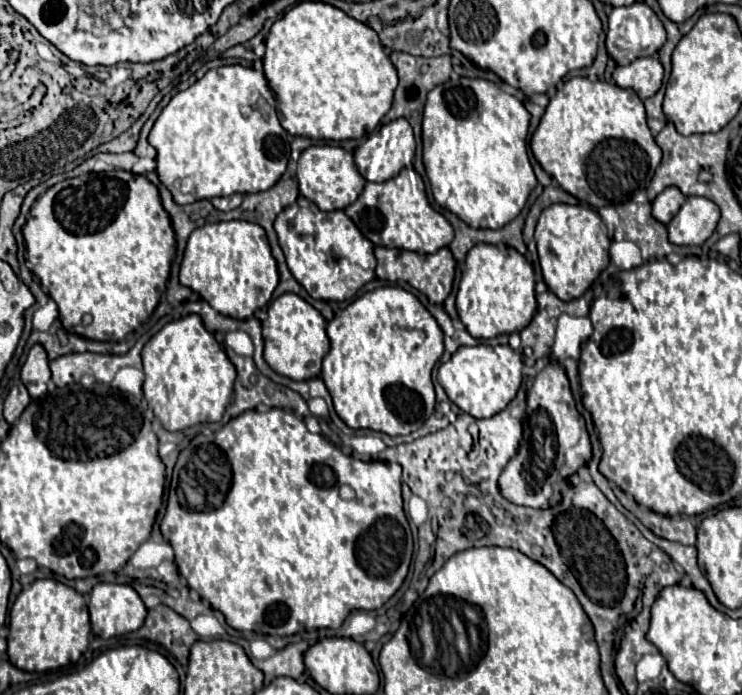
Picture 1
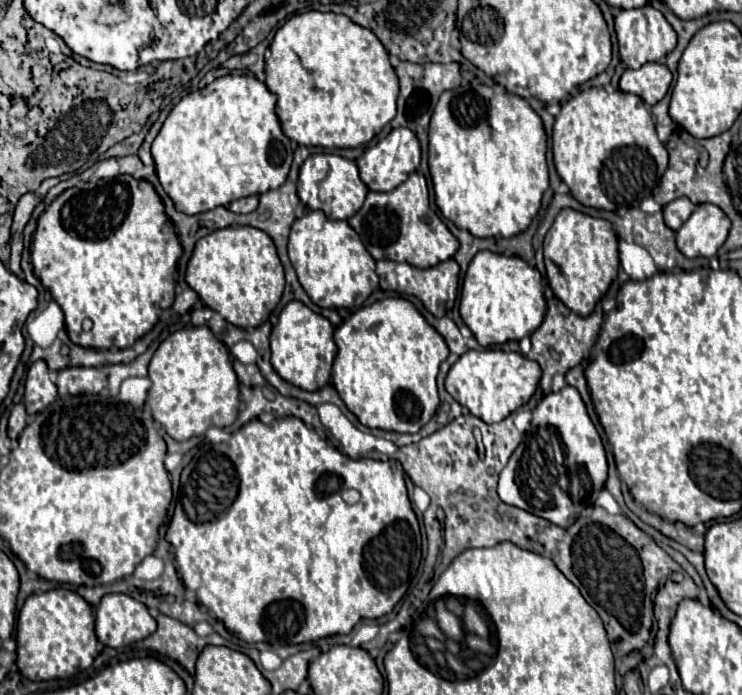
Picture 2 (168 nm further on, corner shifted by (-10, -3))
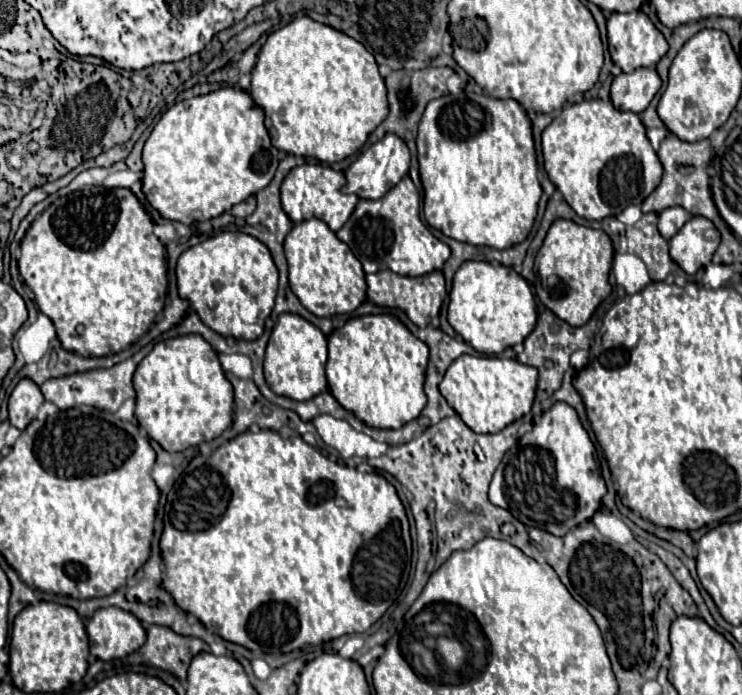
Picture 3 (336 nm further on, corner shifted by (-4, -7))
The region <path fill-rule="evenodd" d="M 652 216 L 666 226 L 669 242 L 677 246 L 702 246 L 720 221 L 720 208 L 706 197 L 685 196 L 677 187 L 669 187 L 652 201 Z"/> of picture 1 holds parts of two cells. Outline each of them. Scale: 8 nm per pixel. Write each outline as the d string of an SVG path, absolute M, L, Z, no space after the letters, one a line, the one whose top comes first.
M669 187L652 201L652 216L666 226L677 215L685 201L686 196L681 193L680 189Z
M686 196L677 215L666 225L669 242L677 246L702 246L720 221L720 208L706 197Z

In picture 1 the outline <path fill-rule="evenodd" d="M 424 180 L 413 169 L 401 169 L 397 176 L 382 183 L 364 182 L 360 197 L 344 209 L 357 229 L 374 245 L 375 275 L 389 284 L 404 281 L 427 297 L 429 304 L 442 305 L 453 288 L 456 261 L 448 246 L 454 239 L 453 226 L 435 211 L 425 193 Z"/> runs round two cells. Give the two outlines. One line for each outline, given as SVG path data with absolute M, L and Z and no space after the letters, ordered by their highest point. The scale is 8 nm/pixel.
M401 169L388 181L365 181L360 197L344 209L344 213L374 246L433 254L450 245L454 230L449 221L430 205L425 189L424 180L418 173L413 169Z
M374 246L376 258L375 275L378 279L388 281L389 284L404 281L427 297L429 304L442 305L453 288L456 261L448 247L438 249L433 254L420 254L405 249L389 249Z

